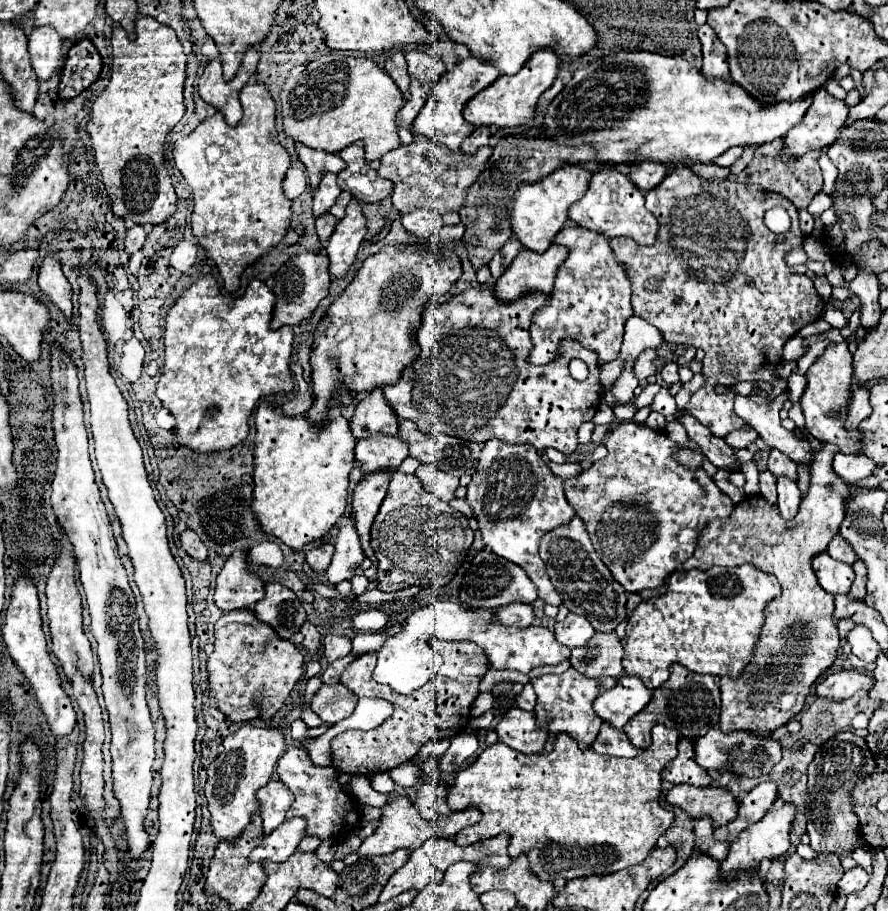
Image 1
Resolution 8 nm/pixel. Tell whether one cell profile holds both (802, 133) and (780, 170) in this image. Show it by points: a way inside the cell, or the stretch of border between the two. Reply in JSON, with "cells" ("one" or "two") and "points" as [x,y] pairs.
{"cells":"two","points":[[782,139],[780,155],[786,161],[802,158],[810,151],[825,150]]}

